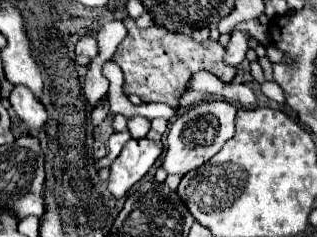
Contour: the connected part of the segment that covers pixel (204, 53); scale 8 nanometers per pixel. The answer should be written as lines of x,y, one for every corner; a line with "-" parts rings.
131,17
123,19
127,27
127,37
119,43
115,55
109,59
117,63
125,75
125,91
135,93
143,99
171,99
171,101
143,101
143,103
167,103
173,109
181,109
181,95
187,91
193,75
197,71
209,71
223,81
233,81
237,75
237,67
227,65
223,61
223,47
209,39
205,43
197,43
191,37
171,35
169,31
159,31
159,27
137,29

